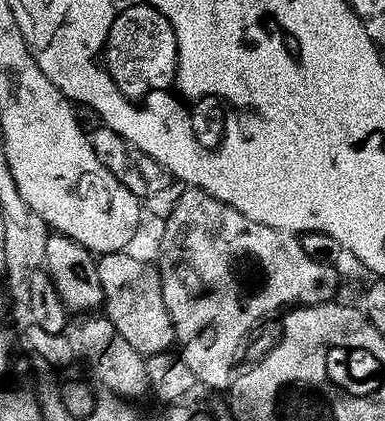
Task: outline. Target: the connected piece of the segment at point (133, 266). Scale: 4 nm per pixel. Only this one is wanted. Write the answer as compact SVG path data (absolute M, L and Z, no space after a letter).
M132 251L107 252L97 260L99 282L103 286L104 315L135 346L135 350L148 358L160 352L170 351L174 347L175 337L173 323L167 310L167 302L163 302L166 285L161 285L161 276L153 264L132 256Z

